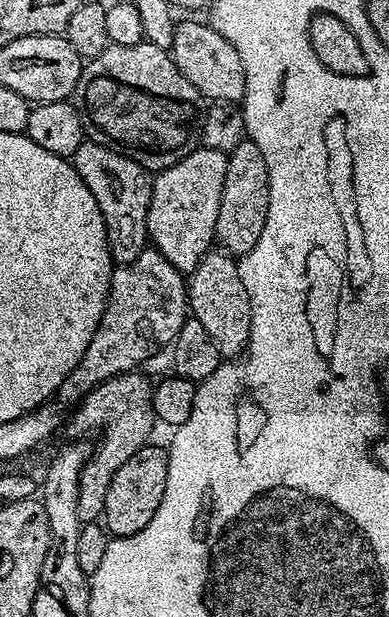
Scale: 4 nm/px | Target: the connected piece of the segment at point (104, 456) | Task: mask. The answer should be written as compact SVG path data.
M143 371L122 373L105 383L101 383L93 391L89 391L78 402L75 414L70 414L69 425L75 435L87 435L94 429L103 432L99 446L94 446L90 461L83 469L79 480L79 498L77 511L80 522L95 523L102 518L105 507L105 495L109 491L109 483L113 483L113 475L121 468L125 459L132 457L141 446L148 444L151 428L157 425L153 411L153 381Z

